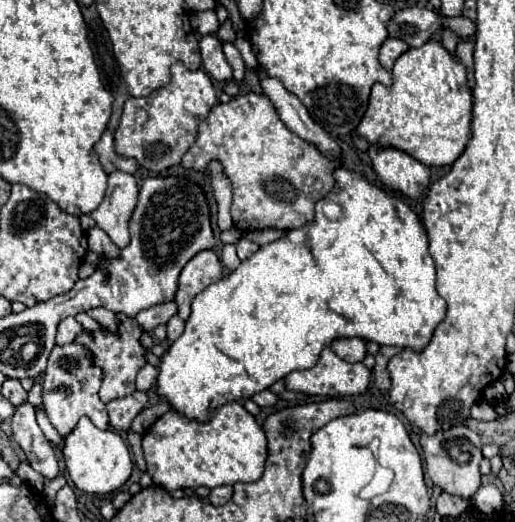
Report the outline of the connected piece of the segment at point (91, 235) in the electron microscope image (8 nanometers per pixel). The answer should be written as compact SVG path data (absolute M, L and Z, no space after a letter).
M97 226L87 231L87 243L88 250L97 253L97 255L107 257L117 257L119 255L119 247L113 245L107 234Z

